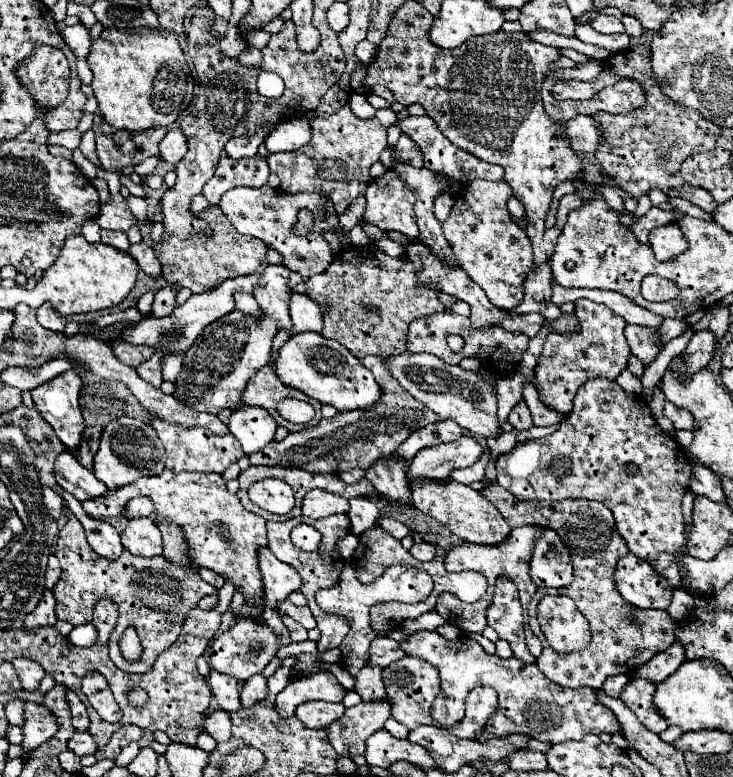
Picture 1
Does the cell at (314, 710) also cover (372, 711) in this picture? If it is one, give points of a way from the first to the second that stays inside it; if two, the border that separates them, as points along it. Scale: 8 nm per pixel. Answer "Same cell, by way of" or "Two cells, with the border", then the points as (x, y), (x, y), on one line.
Two cells, with the border (326, 728), (330, 726), (330, 724), (333, 724), (336, 720), (338, 720), (339, 717), (343, 716), (345, 708)

